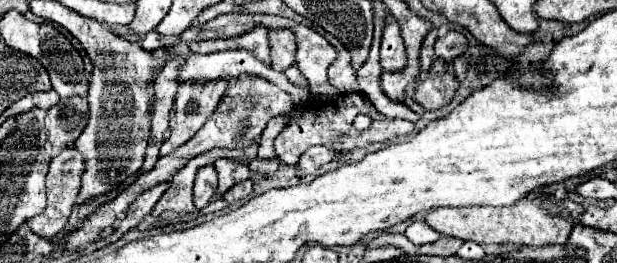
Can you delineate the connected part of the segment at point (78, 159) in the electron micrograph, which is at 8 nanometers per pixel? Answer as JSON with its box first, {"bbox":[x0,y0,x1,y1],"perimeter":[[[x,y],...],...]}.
{"bbox":[26,145,84,237],"perimeter":[[[70,145],[66,149],[62,149],[62,153],[50,161],[50,171],[46,175],[46,193],[48,193],[48,205],[44,209],[44,213],[32,217],[26,221],[26,225],[40,237],[56,237],[68,217],[70,217],[70,211],[72,211],[72,205],[76,203],[76,197],[78,197],[78,191],[80,191],[80,179],[82,179],[82,173],[84,173],[84,159],[80,155],[80,151]]]}

